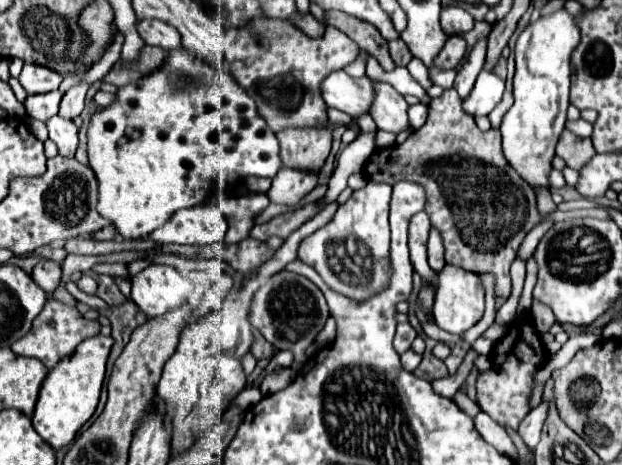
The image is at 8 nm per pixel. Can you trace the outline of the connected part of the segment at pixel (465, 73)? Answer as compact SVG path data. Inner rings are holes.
M481 37L473 49L469 51L467 59L463 61L461 69L457 71L457 77L455 77L455 83L453 87L457 89L457 93L461 97L467 97L471 93L471 87L475 85L475 79L477 75L481 73L483 69L483 63L485 63L485 51L487 51L487 37Z

